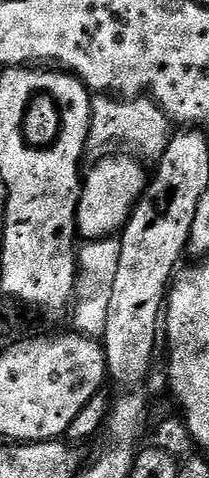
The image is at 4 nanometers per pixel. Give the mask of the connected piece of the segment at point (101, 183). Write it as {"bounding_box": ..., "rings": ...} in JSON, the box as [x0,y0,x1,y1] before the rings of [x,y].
{"bounding_box":[76,154,148,240],"rings":[[[114,154],[111,158],[102,158],[90,170],[90,175],[85,175],[80,186],[78,196],[78,217],[76,230],[83,239],[93,240],[114,236],[125,226],[136,205],[146,191],[148,170],[141,166],[143,163],[137,157],[125,158],[122,154]]]}

